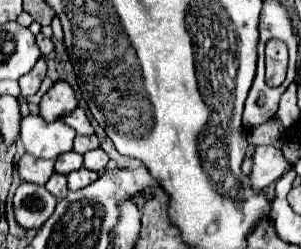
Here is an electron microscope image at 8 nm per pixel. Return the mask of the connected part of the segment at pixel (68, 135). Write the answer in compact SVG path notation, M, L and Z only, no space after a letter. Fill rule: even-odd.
M26 115L20 121L20 137L22 143L30 141L30 145L24 145L26 151L40 159L56 159L58 155L72 151L76 131L68 127L64 121L48 123L40 115ZM30 137L30 139L24 139Z

